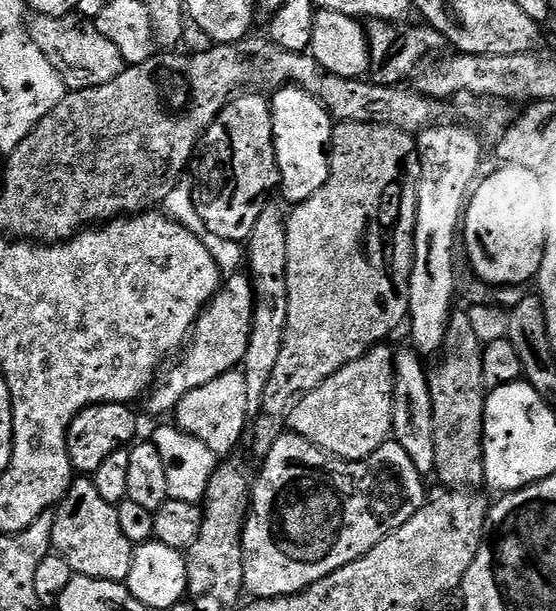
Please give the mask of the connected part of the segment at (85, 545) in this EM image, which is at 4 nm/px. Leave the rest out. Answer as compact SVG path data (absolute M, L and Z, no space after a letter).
M79 477L74 480L70 489L54 508L53 533L51 534L51 545L54 554L65 557L69 561L72 572L94 579L104 579L105 581L124 582L129 577L131 568L131 556L133 554L133 544L121 531L116 504L104 501L101 493L97 493L97 485L94 478Z

